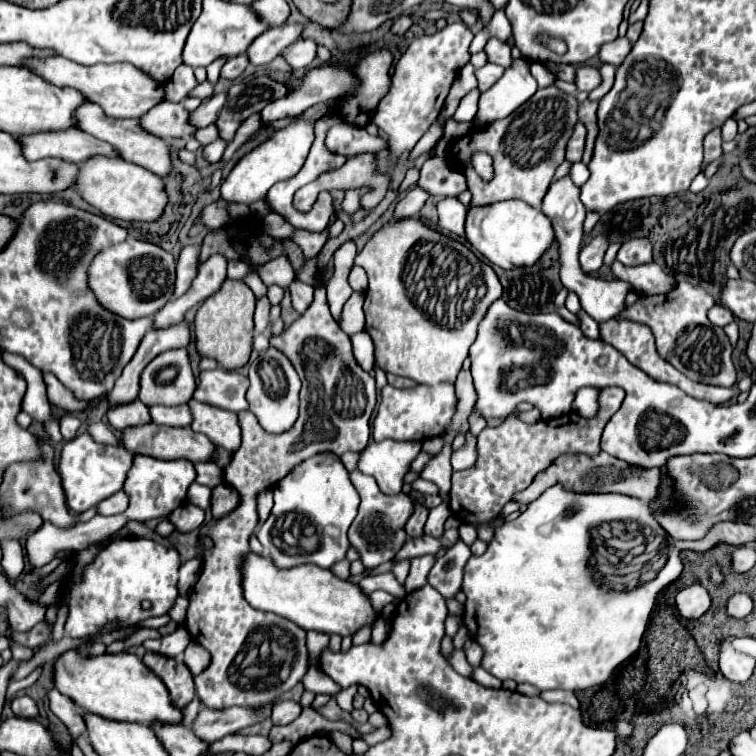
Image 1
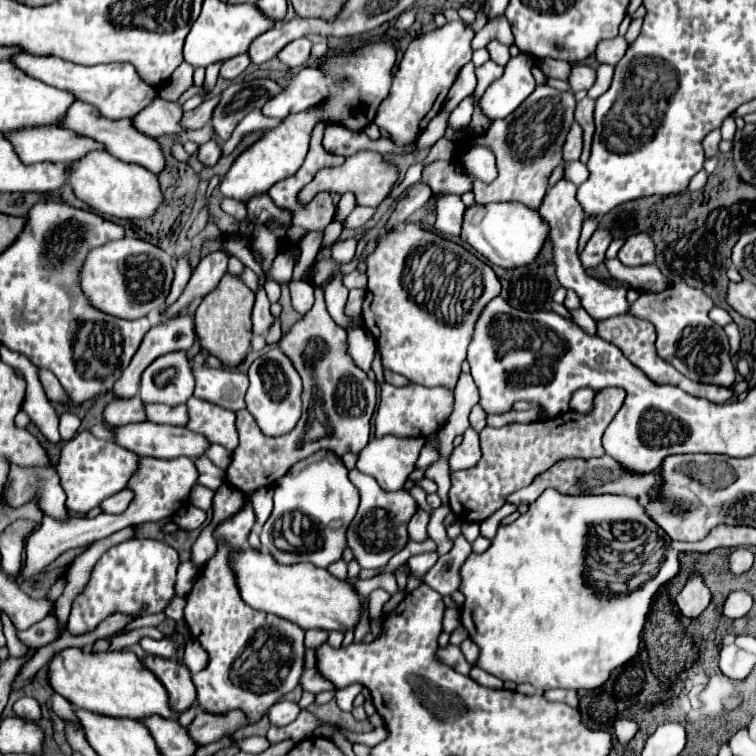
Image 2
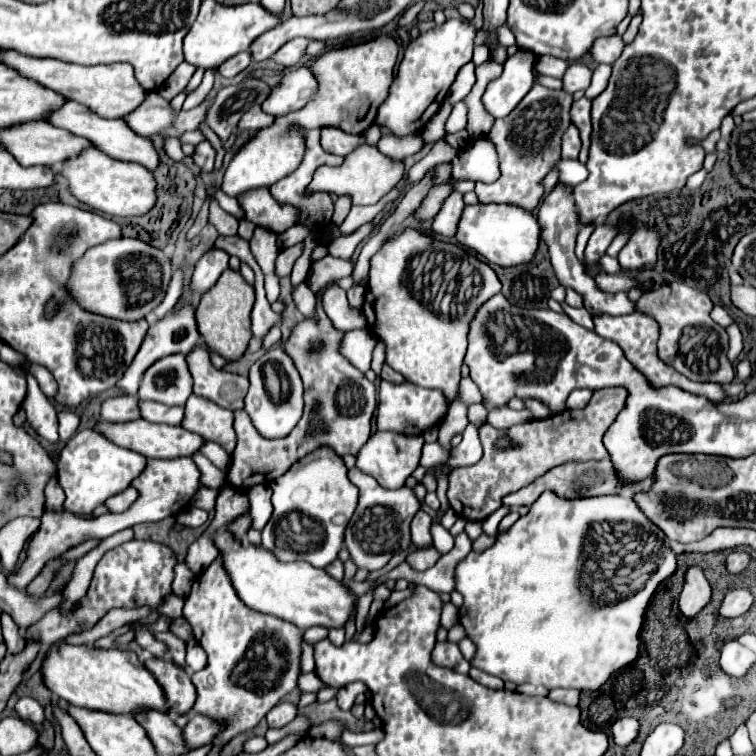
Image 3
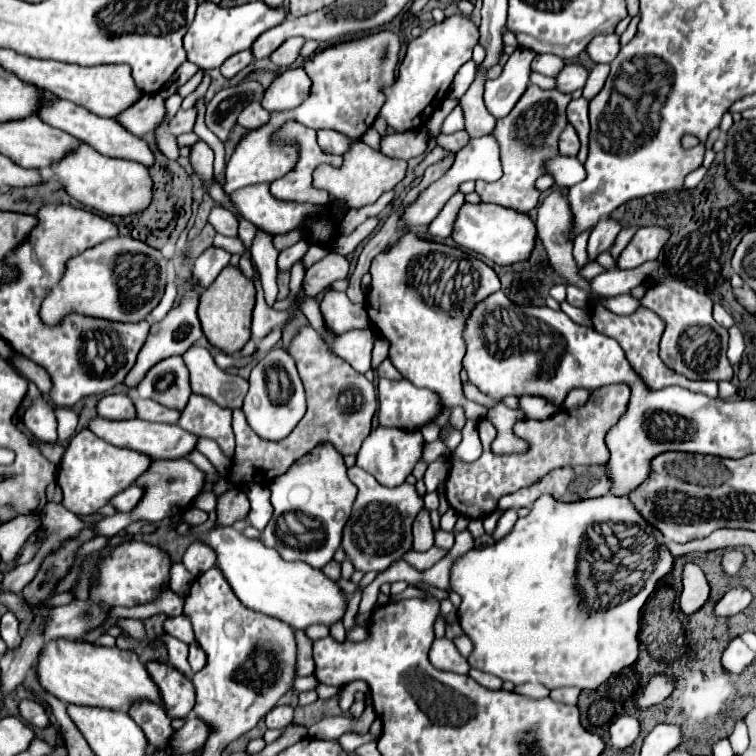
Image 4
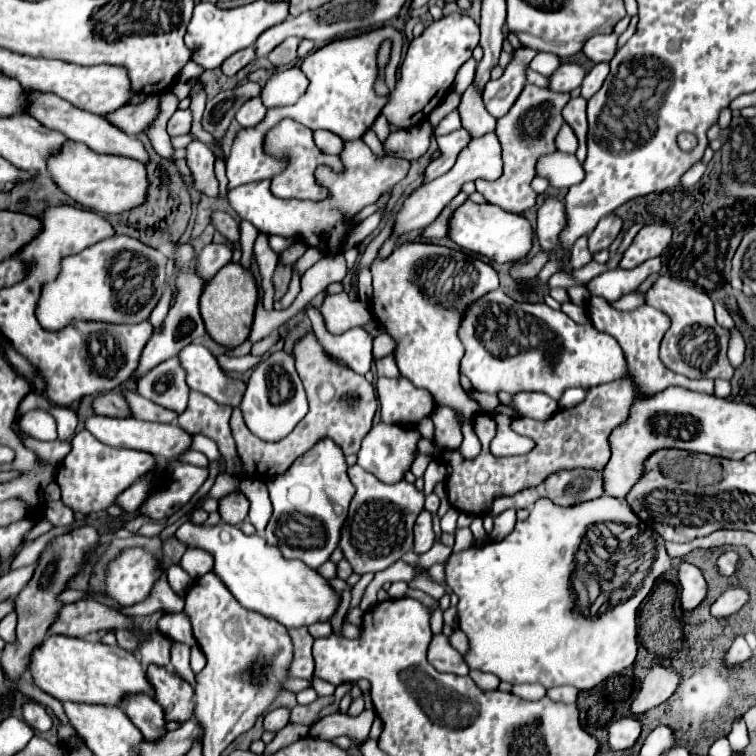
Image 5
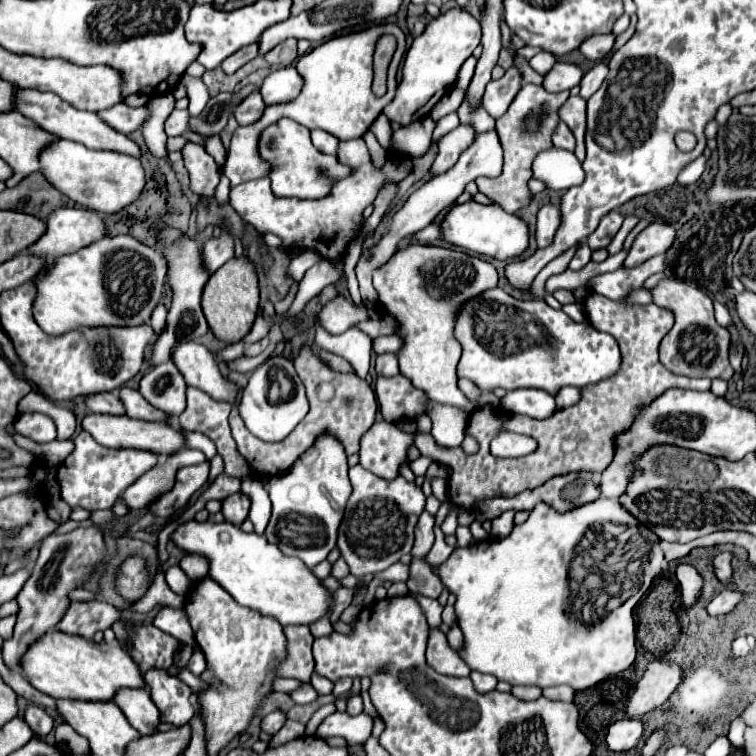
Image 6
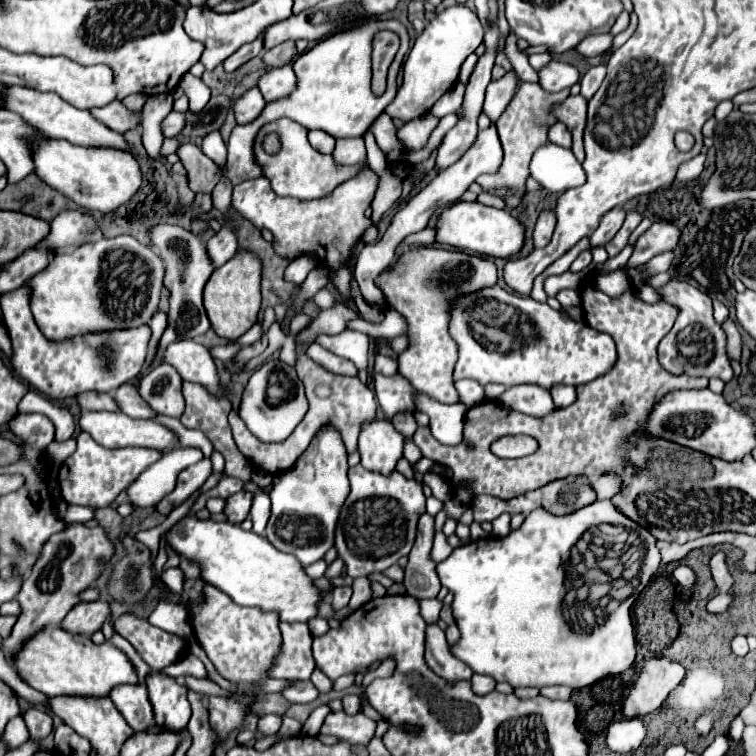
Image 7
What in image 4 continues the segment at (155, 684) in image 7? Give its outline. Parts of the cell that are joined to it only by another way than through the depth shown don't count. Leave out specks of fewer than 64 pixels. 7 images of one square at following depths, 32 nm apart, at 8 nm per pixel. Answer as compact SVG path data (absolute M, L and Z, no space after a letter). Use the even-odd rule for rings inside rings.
M160 662L146 664L148 674L160 688L160 700L164 700L164 710L170 718L186 718L194 708L194 688L192 682L180 674L176 668Z

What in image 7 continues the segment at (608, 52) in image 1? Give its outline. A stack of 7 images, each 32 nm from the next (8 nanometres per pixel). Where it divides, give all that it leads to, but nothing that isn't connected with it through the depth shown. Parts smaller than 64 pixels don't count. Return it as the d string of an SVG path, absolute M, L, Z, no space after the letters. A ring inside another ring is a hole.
M592 34L576 46L576 52L582 54L584 58L594 58L604 54L610 46L612 46L612 34Z

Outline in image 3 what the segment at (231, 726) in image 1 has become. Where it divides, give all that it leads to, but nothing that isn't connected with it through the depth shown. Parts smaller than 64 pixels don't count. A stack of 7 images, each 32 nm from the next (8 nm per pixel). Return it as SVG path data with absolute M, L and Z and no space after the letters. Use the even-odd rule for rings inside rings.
M196 712L190 714L188 724L182 728L184 732L184 740L188 740L188 748L200 748L210 744L210 740L222 730L222 726L206 716L200 716Z

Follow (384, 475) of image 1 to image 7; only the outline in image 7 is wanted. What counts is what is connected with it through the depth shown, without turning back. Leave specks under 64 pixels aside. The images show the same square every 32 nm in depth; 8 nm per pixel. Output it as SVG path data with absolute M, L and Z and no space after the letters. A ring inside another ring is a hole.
M370 420L360 430L358 452L362 456L362 466L382 474L390 474L396 468L398 458L402 458L404 436L394 430L388 420Z

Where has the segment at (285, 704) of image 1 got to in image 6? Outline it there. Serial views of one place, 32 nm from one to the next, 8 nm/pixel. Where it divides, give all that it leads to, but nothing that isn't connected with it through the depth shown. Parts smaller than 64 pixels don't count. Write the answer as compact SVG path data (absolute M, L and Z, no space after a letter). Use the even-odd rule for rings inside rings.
M270 712L268 716L262 718L260 728L262 728L262 732L266 732L266 734L272 736L272 734L276 734L282 728L284 720L286 720L286 714L284 712Z

